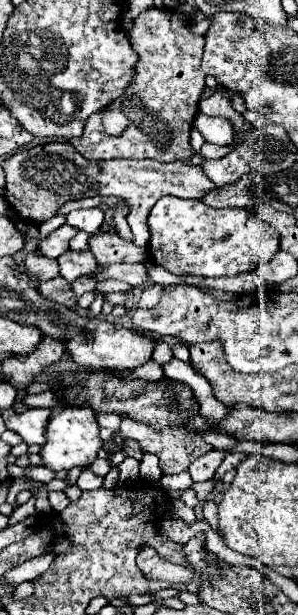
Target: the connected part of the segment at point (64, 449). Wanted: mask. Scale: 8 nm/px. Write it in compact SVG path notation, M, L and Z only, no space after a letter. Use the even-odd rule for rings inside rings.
M62 407L50 415L46 425L46 445L42 447L42 465L52 471L72 469L78 465L90 465L102 447L96 413L88 407Z

